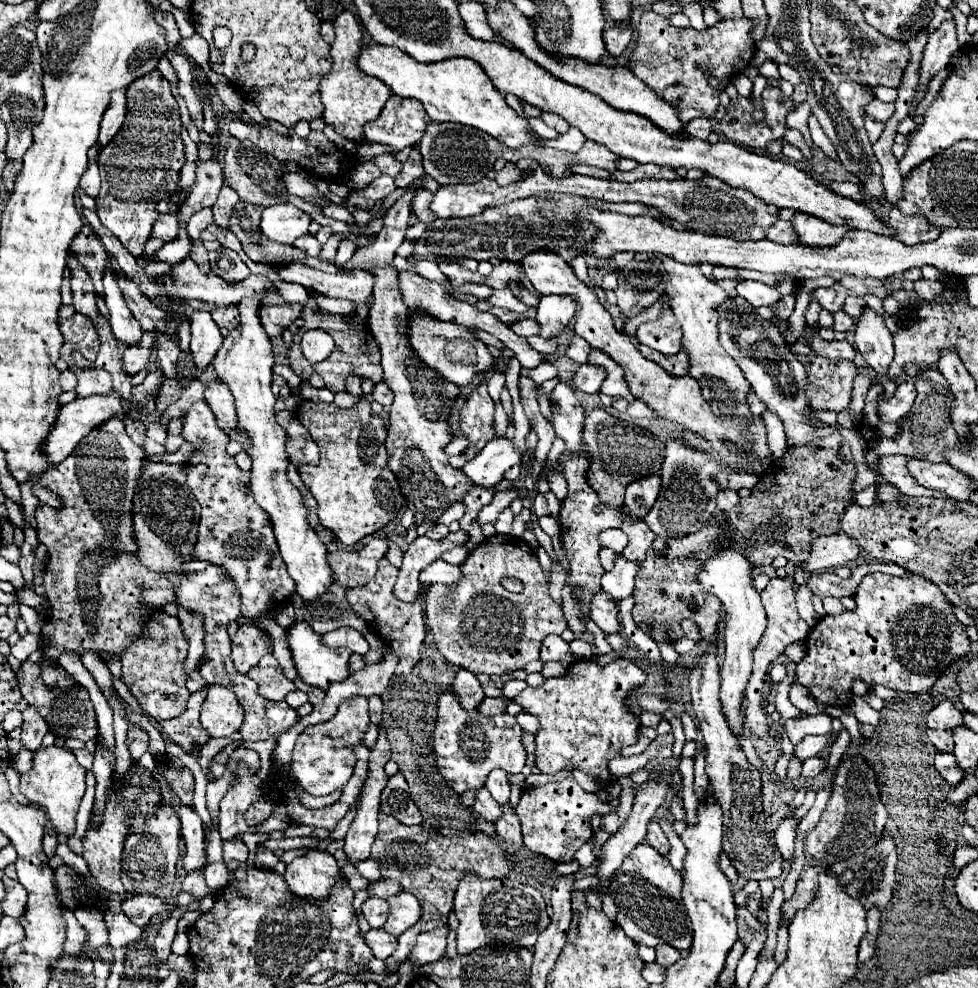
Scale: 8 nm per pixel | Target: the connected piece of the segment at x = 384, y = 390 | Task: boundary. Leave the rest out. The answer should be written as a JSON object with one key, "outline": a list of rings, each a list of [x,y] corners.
{"outline":[[[379,382],[379,384],[375,386],[375,390],[373,390],[373,398],[375,398],[377,402],[381,402],[385,408],[389,408],[391,402],[393,402],[393,392],[391,392],[383,382]]]}

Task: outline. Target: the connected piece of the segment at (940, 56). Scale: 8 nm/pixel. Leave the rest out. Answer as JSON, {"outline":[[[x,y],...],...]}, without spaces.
{"outline":[[[943,22],[937,32],[929,34],[929,42],[925,46],[921,68],[919,68],[919,86],[917,86],[913,102],[909,106],[909,116],[911,118],[915,116],[919,102],[927,94],[929,82],[935,78],[937,72],[941,72],[949,66],[949,58],[957,50],[959,50],[957,32],[955,32],[955,26],[949,26],[949,22]]]}

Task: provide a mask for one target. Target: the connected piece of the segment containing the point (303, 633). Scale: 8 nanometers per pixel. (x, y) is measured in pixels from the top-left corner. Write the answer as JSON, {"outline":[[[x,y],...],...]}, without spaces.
{"outline":[[[305,622],[295,624],[289,630],[287,640],[289,640],[289,648],[291,648],[291,654],[293,654],[299,678],[305,684],[321,688],[321,690],[327,690],[333,682],[343,682],[351,674],[351,670],[349,670],[351,650],[347,650],[347,648],[329,648],[329,646],[321,644],[321,636],[315,634],[309,624],[305,624]]]}

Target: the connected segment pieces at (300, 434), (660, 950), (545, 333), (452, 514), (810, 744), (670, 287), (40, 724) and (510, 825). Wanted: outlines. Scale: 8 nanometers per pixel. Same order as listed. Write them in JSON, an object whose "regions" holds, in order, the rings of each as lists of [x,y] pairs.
{"regions":[[[[279,412],[277,414],[277,422],[279,426],[283,426],[287,430],[287,454],[291,458],[291,462],[295,466],[303,466],[303,464],[319,464],[319,448],[313,442],[313,438],[309,436],[307,428],[303,428],[303,424],[297,420],[297,416],[293,412]]],[[[659,944],[655,950],[657,950],[657,964],[661,964],[661,966],[665,966],[665,968],[669,968],[671,964],[675,964],[675,962],[681,958],[679,950],[675,950],[675,948],[669,946],[669,944]]],[[[541,296],[537,306],[537,322],[539,336],[555,338],[563,332],[563,328],[571,322],[577,312],[577,302],[571,296]]],[[[455,502],[453,506],[449,506],[449,508],[443,512],[443,516],[437,520],[437,524],[449,526],[453,520],[461,520],[463,514],[465,514],[465,510],[467,510],[467,506],[465,506],[463,502]]],[[[833,718],[833,730],[831,730],[829,734],[825,734],[825,736],[805,736],[803,742],[801,742],[799,746],[795,746],[795,758],[797,758],[799,762],[805,762],[807,758],[817,756],[821,750],[829,748],[829,746],[837,740],[841,728],[843,728],[843,726],[841,726],[839,719]]],[[[657,256],[665,264],[667,272],[667,284],[665,292],[671,298],[671,310],[675,312],[681,328],[683,328],[683,348],[689,352],[689,376],[693,376],[699,386],[703,398],[711,404],[715,414],[723,416],[751,416],[747,408],[747,394],[751,392],[751,384],[745,380],[741,368],[731,360],[719,340],[717,340],[717,330],[719,330],[719,314],[715,308],[727,300],[727,292],[713,280],[705,278],[703,272],[695,266],[679,264],[671,256]]],[[[29,706],[25,712],[23,712],[23,726],[21,726],[21,744],[27,748],[27,750],[37,750],[41,748],[41,740],[43,736],[47,734],[47,724],[45,720],[39,716],[39,712]]],[[[501,806],[503,808],[503,816],[495,822],[497,826],[497,834],[509,844],[515,846],[515,850],[519,850],[523,846],[523,836],[521,836],[521,826],[519,826],[519,818],[517,814],[511,810],[511,806]]]]}

